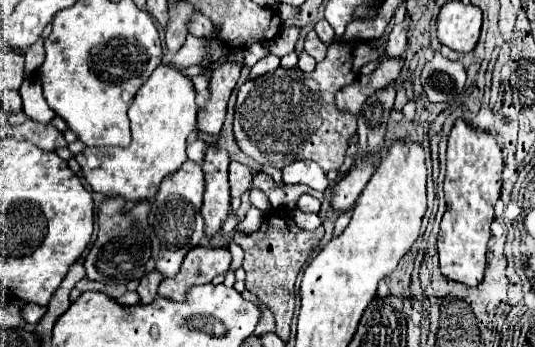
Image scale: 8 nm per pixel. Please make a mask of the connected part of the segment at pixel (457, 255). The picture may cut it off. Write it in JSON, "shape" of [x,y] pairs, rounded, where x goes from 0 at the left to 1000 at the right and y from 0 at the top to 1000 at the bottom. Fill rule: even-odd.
{"shape":[[[854,343],[836,418],[836,499],[832,499],[832,579],[836,608],[824,631],[817,718],[824,787],[839,804],[862,810],[877,827],[895,821],[907,781],[907,735],[914,695],[914,654],[925,625],[921,597],[936,556],[940,452],[929,395],[899,378],[865,343]]]}

